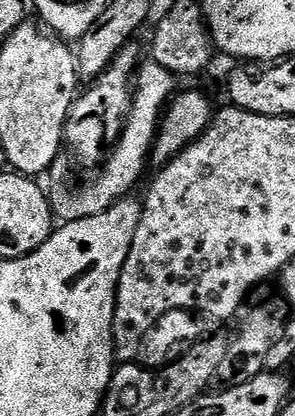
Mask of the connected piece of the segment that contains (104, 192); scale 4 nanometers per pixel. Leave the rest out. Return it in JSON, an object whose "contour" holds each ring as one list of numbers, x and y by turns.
{"contour":[[151,60,141,61,140,68,134,75,134,93,128,123,124,126,122,136,99,167,100,175,89,186,80,186,77,190,60,186,56,191,51,191,52,213,61,223,82,220,106,212,106,208,110,208,121,198,129,197,135,191,132,189,135,188,136,181,143,176,144,169,150,166,156,131,160,129,162,115,170,99,177,93,176,82,178,82,177,75,162,68,162,64]]}

